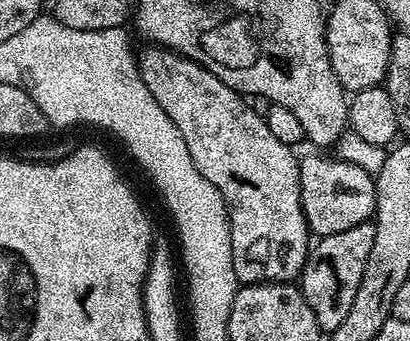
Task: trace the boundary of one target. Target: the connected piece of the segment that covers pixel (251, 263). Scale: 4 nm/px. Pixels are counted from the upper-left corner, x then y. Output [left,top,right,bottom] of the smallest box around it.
[136,46,312,285]

